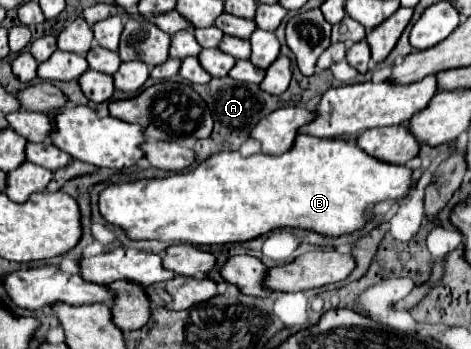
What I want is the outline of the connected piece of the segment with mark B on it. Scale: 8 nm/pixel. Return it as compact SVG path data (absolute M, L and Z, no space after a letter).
M299 134L293 146L281 156L253 154L245 158L239 152L217 152L197 162L197 166L187 172L109 184L99 194L99 214L105 218L105 222L125 232L129 240L163 240L171 244L185 242L193 246L207 246L247 242L285 226L339 236L365 224L365 208L369 204L379 200L399 200L409 194L411 186L413 178L407 166L381 162L339 138L333 140Z

